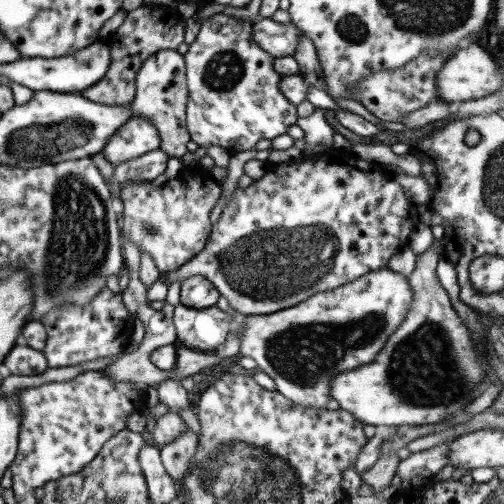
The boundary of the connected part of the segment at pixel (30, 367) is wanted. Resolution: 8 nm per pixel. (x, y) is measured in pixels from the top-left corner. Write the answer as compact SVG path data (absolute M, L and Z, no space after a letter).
M19 342L8 353L2 365L5 373L16 376L39 376L49 369L47 358L42 351L34 350Z

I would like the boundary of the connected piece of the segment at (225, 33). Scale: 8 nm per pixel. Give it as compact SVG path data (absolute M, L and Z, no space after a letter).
M216 13L201 22L201 29L190 45L185 58L187 80L187 129L191 139L201 147L222 146L229 152L252 150L262 138L272 140L287 132L297 121L296 105L279 89L282 78L274 70L275 57L258 47L252 38L252 21L235 19L225 13Z

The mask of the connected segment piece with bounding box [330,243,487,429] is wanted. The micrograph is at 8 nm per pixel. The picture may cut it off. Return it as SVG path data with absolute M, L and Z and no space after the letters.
M443 244L437 248L428 247L426 252L416 256L416 268L408 278L412 288L412 305L404 323L390 335L384 348L370 363L341 372L330 383L330 398L337 400L340 409L347 410L363 424L378 428L394 428L402 425L428 425L445 422L465 410L474 400L472 393L487 379L486 364L482 360L476 342L471 339L469 329L463 324L451 305L446 290L437 278L436 268L443 257Z

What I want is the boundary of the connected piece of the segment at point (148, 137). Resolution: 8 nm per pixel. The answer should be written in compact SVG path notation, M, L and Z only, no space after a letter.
M134 116L112 134L101 152L115 167L121 162L156 150L159 146L158 129L145 116Z

